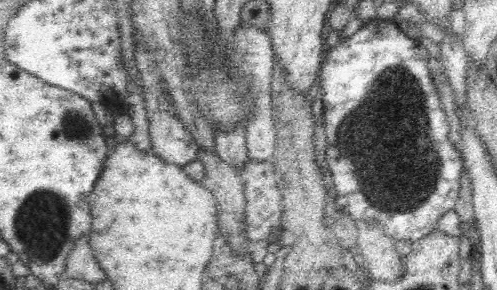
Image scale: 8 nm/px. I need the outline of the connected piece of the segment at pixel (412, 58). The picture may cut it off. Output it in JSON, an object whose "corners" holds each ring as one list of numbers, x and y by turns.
{"corners":[[380,20,365,22,360,29,349,37,339,40,336,45,325,50,324,62,319,73,318,84,322,87,323,114,325,120,326,153,325,162,331,171,334,188,336,189,337,207,339,212,347,213,356,221,377,221,384,229,384,234,390,239,409,240,413,243,424,239,438,229,439,220,449,211,454,209,459,199,459,179,463,173,463,158,457,152,455,143,449,138,451,127,447,115,441,109,439,94,435,89,431,71,427,66,423,47,417,39,409,37,393,20]]}

